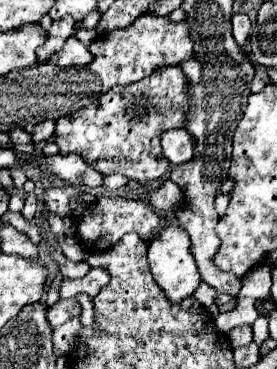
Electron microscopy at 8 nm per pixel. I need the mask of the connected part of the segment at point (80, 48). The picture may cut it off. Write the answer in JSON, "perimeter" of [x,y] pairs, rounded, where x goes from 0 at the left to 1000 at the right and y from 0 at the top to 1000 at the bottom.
{"perimeter":[[[249,98],[235,108],[227,130],[177,157],[184,173],[213,173],[213,179],[307,179],[329,163],[336,163],[336,152],[329,152],[321,130],[278,98]]]}

